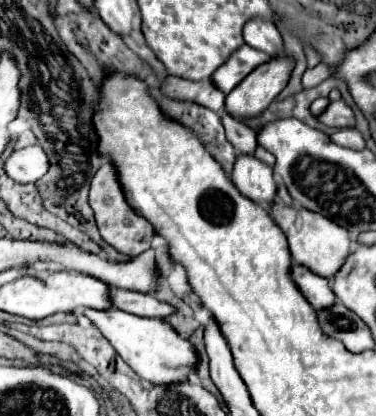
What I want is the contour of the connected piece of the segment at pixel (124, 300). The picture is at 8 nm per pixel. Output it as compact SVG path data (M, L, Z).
M111 287L111 297L115 299L115 307L123 309L127 313L135 313L139 317L159 317L165 319L175 313L175 307L169 303L159 301L157 297L145 295L145 293L135 293L135 291L125 291L125 289L115 289Z

